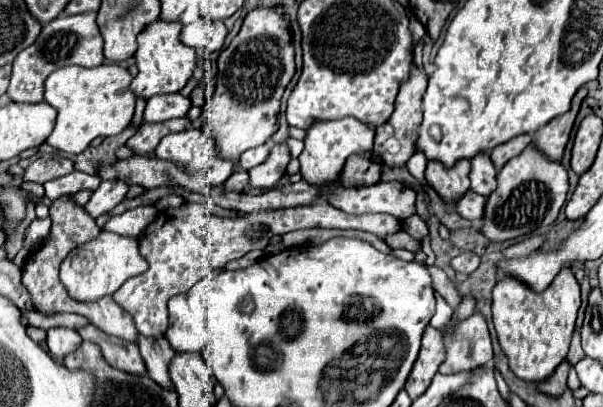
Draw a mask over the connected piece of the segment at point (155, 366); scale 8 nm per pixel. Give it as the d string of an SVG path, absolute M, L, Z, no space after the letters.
M140 334L138 346L148 368L148 376L156 380L160 386L172 388L172 382L168 376L168 364L174 356L174 348L170 346L170 342L166 338L142 338Z

